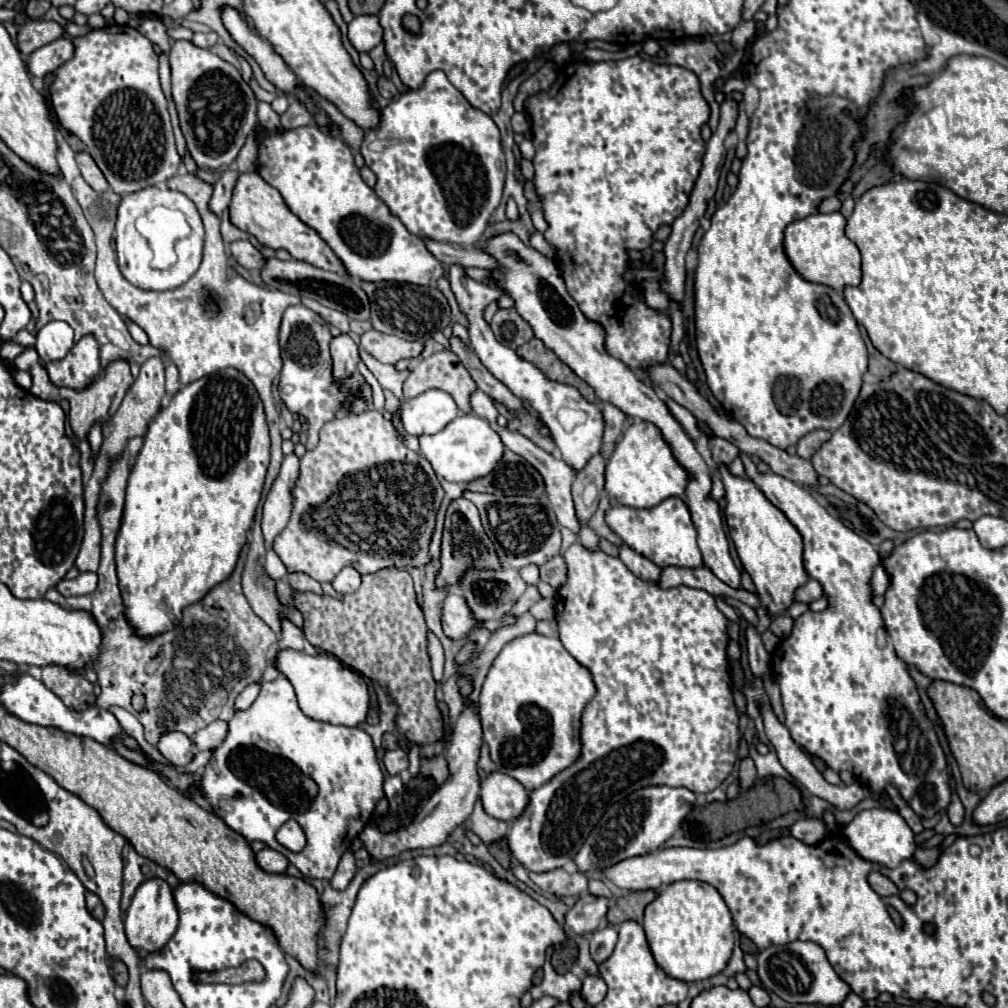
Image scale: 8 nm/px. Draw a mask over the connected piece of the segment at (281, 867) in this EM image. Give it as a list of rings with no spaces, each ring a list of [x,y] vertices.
[[[264,848],[262,852],[258,852],[256,854],[256,862],[260,864],[262,870],[266,870],[266,872],[278,872],[278,874],[286,872],[286,868],[290,864],[286,856],[282,856],[280,852],[276,852],[272,848]]]

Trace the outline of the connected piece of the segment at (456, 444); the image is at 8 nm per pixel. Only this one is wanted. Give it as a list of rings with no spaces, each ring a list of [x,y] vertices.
[[[460,414],[444,430],[436,434],[422,434],[418,440],[420,452],[428,458],[434,472],[448,482],[458,484],[466,484],[472,482],[474,478],[490,474],[490,470],[494,470],[498,458],[502,458],[504,452],[502,440],[498,438],[496,430],[492,430],[492,426],[484,418],[478,418],[474,414]]]

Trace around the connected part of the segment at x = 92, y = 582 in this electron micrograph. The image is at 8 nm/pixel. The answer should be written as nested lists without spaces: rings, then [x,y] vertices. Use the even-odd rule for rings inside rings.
[[[82,572],[74,580],[58,582],[56,588],[62,596],[82,596],[82,594],[94,592],[96,584],[98,584],[98,576],[94,572]]]

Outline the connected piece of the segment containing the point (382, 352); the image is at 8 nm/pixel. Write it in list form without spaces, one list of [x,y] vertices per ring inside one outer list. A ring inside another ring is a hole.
[[[374,328],[360,336],[360,346],[384,364],[396,364],[402,358],[416,358],[424,348],[420,342],[406,342],[398,336],[390,336]]]

